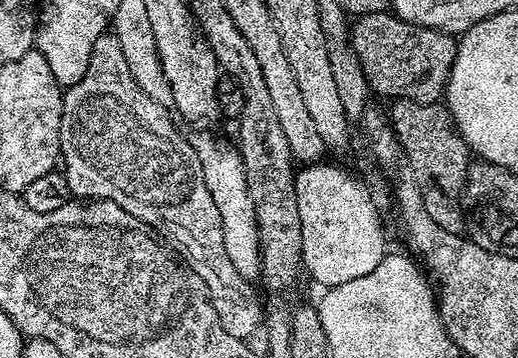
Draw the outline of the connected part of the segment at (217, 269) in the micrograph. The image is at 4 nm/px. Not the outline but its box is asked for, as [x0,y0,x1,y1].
[60,33,263,340]

